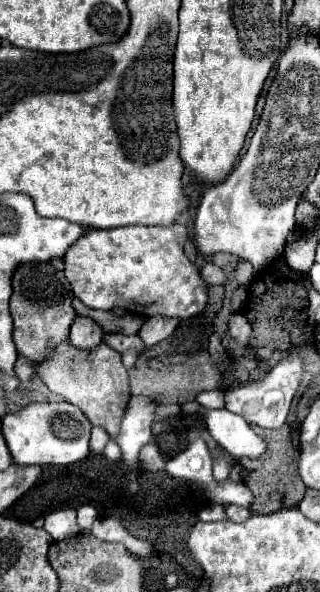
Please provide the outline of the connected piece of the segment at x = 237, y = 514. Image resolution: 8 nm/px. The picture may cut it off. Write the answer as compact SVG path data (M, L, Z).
M226 506L226 514L232 522L244 522L244 520L248 520L248 516L252 512L248 508L242 508L242 506Z

